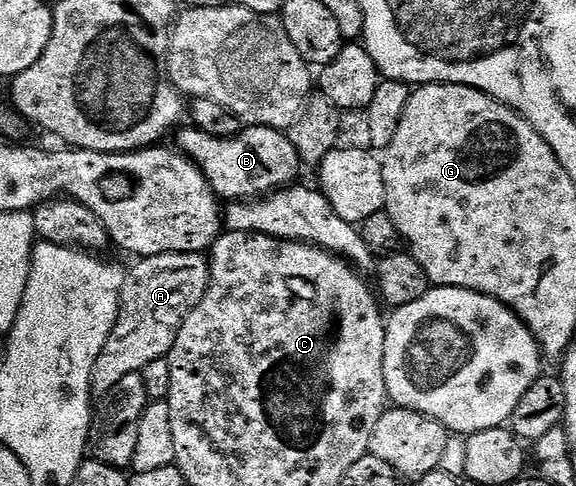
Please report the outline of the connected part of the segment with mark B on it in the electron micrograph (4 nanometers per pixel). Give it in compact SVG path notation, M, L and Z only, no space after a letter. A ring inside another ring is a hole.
M253 124L237 135L218 137L193 126L183 128L175 133L175 147L202 170L221 201L254 200L297 183L296 175L302 169L302 161L281 129Z

